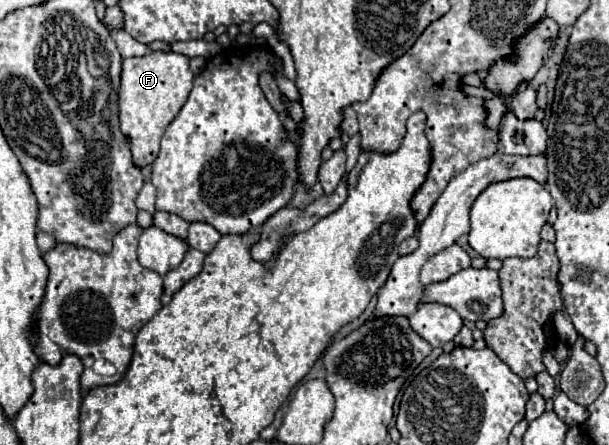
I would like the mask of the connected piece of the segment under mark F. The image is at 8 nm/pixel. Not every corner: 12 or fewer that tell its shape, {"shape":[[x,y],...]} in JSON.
{"shape":[[189,58],[123,60],[121,132],[137,168],[193,88]]}

